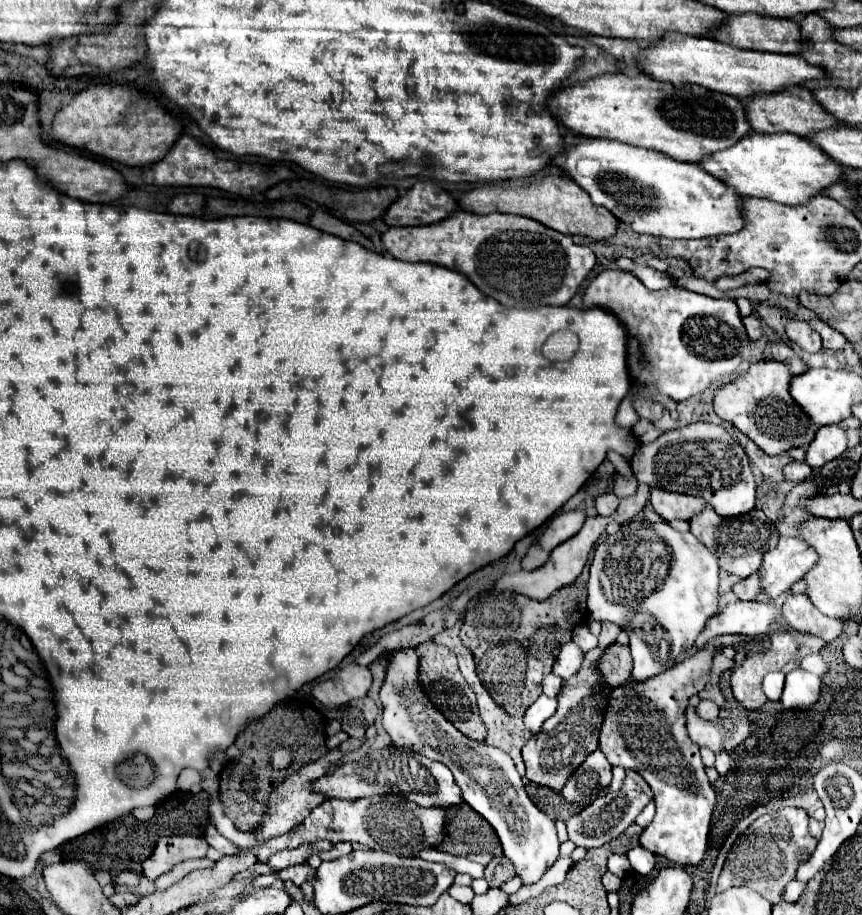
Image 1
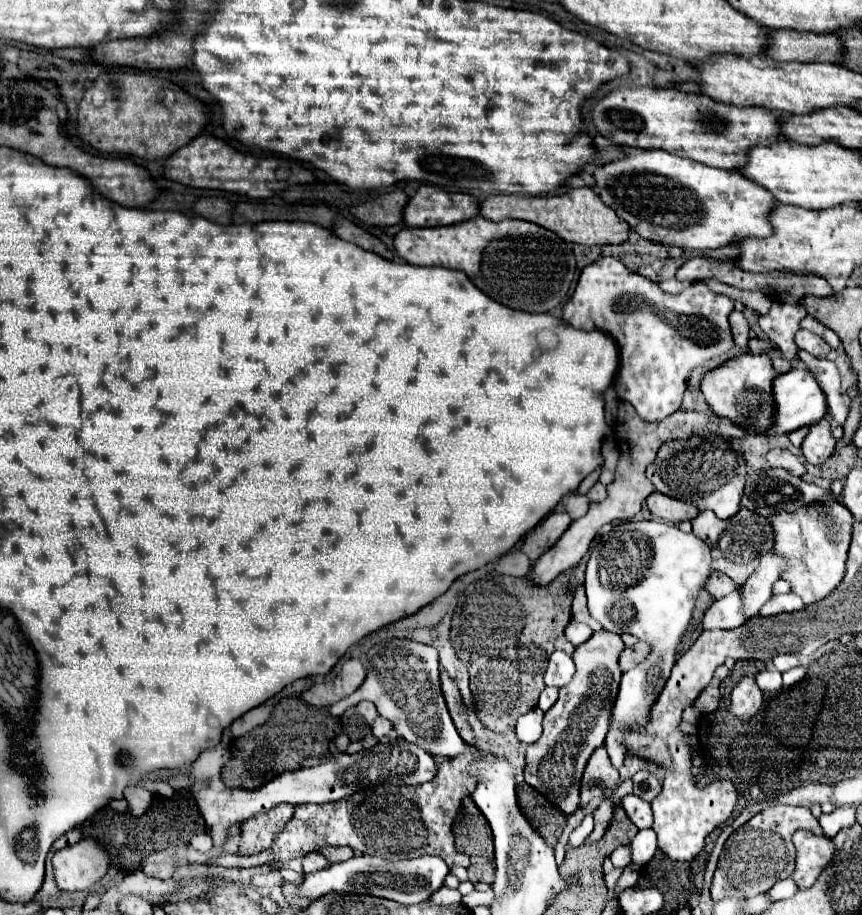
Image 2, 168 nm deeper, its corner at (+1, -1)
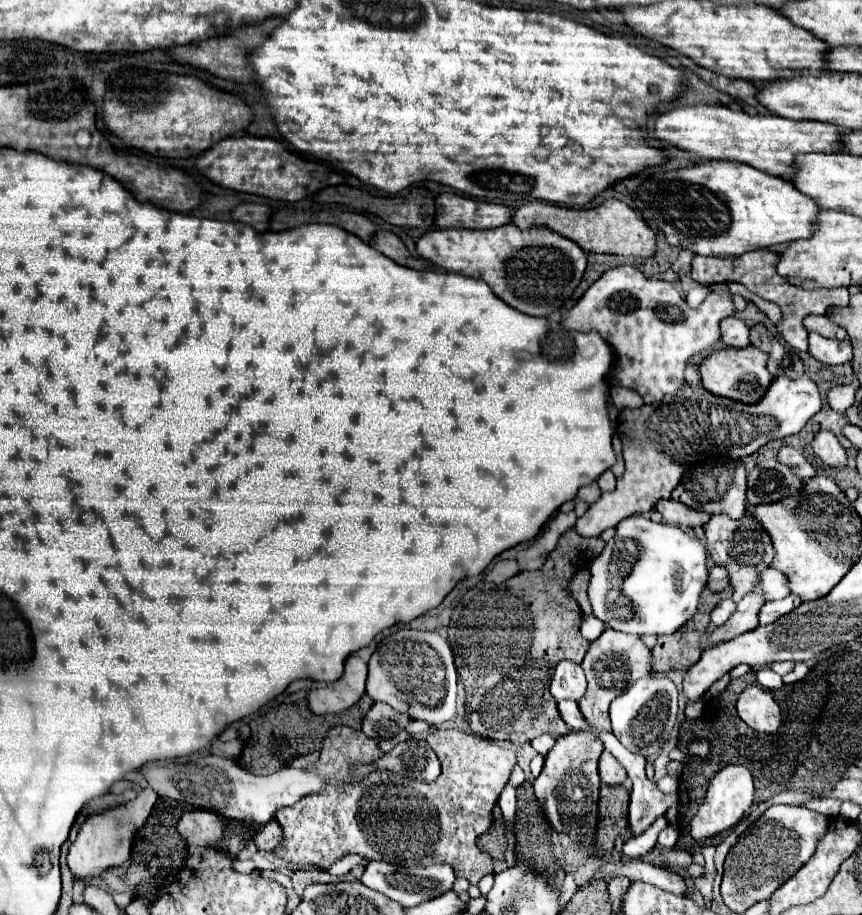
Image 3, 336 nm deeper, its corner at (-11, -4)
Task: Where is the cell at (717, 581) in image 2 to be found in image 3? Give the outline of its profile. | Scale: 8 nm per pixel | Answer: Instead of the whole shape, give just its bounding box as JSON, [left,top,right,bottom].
[707,566,729,592]

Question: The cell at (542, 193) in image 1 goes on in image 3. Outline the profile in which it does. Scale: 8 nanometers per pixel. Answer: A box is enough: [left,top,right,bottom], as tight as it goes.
[513,200,657,258]

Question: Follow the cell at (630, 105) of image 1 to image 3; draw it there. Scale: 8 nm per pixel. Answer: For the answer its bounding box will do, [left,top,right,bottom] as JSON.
[653,106,843,180]

